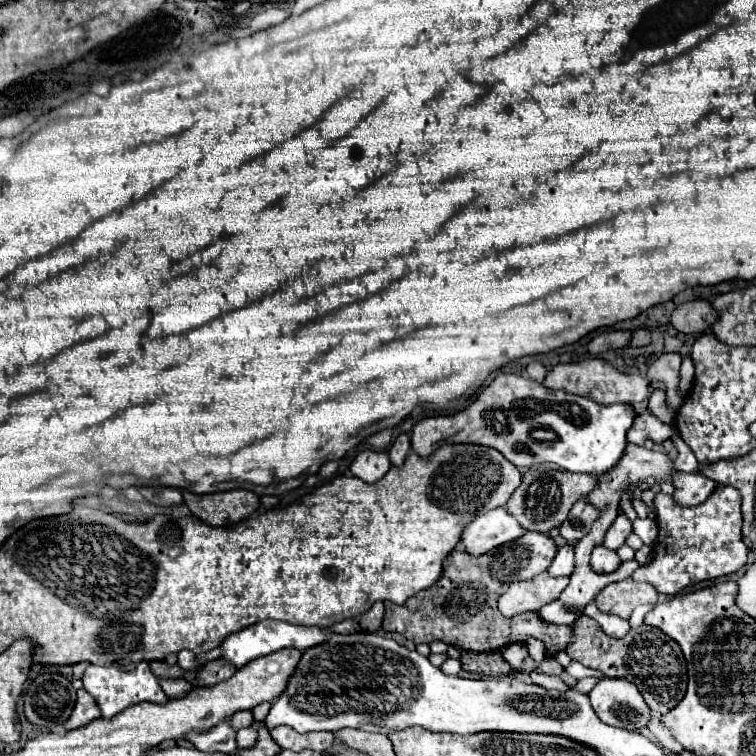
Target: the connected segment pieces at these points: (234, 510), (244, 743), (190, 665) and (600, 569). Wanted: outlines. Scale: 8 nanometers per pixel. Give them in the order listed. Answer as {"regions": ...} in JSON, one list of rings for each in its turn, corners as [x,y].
{"regions":[[[[227,490],[205,496],[183,492],[183,498],[187,508],[211,526],[227,526],[245,520],[261,504],[259,496],[249,490]]],[[[243,728],[237,732],[237,746],[251,748],[255,746],[255,738],[257,738],[257,728]]],[[[181,650],[179,652],[179,662],[177,662],[183,670],[197,670],[197,662],[195,662],[195,654],[191,654],[189,650]]],[[[595,546],[593,552],[591,552],[591,562],[589,564],[591,564],[593,572],[609,574],[609,572],[615,572],[619,568],[621,558],[615,552],[607,550],[605,546]]]]}

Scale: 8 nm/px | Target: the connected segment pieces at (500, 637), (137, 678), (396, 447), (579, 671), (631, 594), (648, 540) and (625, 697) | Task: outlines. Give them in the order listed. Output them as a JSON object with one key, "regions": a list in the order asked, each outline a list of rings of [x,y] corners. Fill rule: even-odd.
{"regions":[[[[525,532],[523,538],[509,542],[509,544],[503,544],[503,546],[483,554],[481,558],[473,558],[473,556],[465,554],[463,550],[453,550],[443,560],[449,566],[443,568],[443,574],[437,580],[437,584],[411,596],[403,606],[385,602],[383,630],[385,632],[399,632],[405,638],[413,640],[415,644],[421,644],[421,642],[429,644],[433,640],[441,640],[449,646],[457,646],[461,650],[473,650],[473,652],[495,652],[495,650],[501,650],[509,644],[525,644],[529,638],[537,638],[545,644],[545,654],[555,656],[557,652],[563,652],[569,646],[569,642],[573,638],[573,626],[557,626],[557,624],[547,624],[543,620],[541,622],[527,622],[527,618],[505,618],[497,610],[497,600],[509,588],[511,582],[529,580],[535,574],[547,572],[555,554],[557,554],[557,544],[553,542],[553,538],[549,538],[547,534],[539,534],[539,532]]],[[[141,662],[133,672],[121,672],[117,668],[107,668],[107,666],[93,666],[89,664],[85,674],[83,674],[83,688],[95,696],[99,708],[101,708],[101,716],[103,718],[113,718],[115,714],[119,714],[121,710],[139,704],[139,702],[167,702],[169,698],[165,696],[165,692],[159,686],[159,680],[155,678],[155,674],[151,672],[147,662]]],[[[399,434],[397,440],[393,442],[393,446],[387,452],[391,462],[393,462],[393,466],[403,466],[405,456],[409,454],[409,450],[411,450],[411,438],[407,434]]],[[[573,662],[571,666],[567,666],[565,668],[571,676],[575,676],[575,678],[585,678],[585,676],[595,676],[595,678],[601,678],[603,676],[603,672],[599,672],[599,670],[593,670],[593,668],[585,668],[581,662]]],[[[631,578],[613,582],[601,590],[601,612],[609,612],[629,620],[635,606],[657,604],[659,592],[651,584],[635,582]]],[[[637,518],[633,522],[632,527],[633,532],[635,532],[647,546],[651,546],[651,544],[658,538],[658,527],[655,519]]],[[[603,676],[589,692],[595,714],[611,726],[639,730],[649,724],[651,708],[643,700],[639,688],[627,678]]]]}

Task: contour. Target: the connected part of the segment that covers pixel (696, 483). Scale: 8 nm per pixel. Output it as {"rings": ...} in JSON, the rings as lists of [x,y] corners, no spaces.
{"rings":[[[679,472],[679,474],[675,474],[673,498],[675,498],[675,502],[679,502],[679,506],[697,506],[697,504],[705,502],[715,488],[717,488],[717,484],[703,474]]]}

